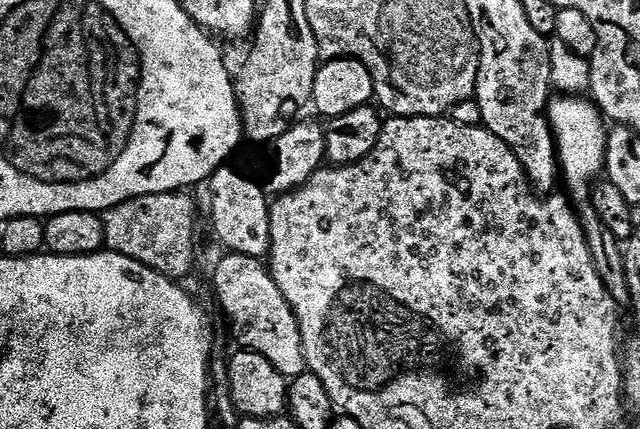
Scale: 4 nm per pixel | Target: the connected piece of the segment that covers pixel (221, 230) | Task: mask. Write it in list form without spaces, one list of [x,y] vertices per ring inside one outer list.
[[[224,164],[208,182],[213,230],[228,251],[262,259],[270,248],[269,198],[260,183],[239,168]]]

